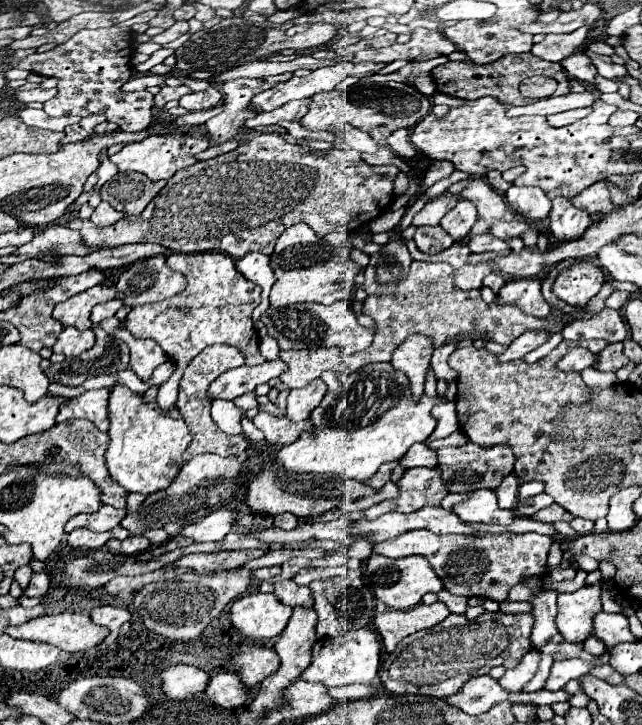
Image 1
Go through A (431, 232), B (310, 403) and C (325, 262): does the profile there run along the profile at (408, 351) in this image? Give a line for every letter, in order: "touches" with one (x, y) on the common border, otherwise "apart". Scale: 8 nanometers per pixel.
A: apart
B: apart
C: apart

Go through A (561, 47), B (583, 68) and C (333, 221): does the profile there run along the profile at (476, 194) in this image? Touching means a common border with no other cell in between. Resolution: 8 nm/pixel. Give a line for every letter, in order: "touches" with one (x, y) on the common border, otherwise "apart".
A: apart
B: apart
C: apart

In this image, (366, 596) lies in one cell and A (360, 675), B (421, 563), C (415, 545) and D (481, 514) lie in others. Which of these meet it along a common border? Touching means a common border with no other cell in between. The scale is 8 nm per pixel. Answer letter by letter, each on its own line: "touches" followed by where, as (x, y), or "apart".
A: touches (343, 633)
B: touches (366, 584)
C: apart
D: apart

